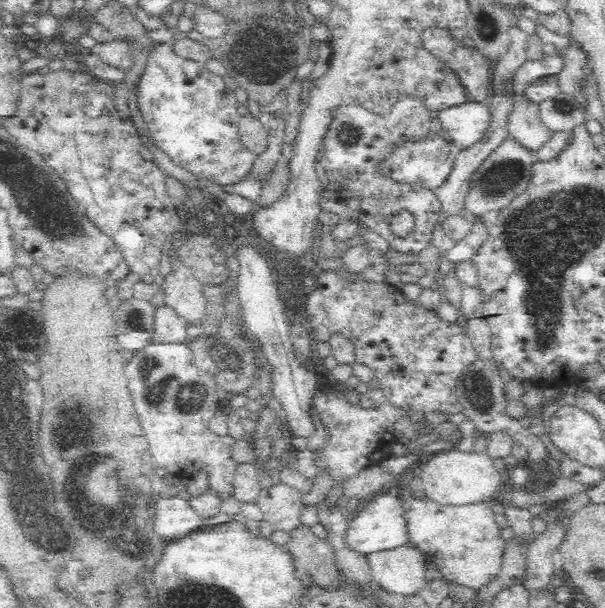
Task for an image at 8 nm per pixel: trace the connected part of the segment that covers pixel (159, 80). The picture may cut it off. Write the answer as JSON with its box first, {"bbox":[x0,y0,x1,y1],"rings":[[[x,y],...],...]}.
{"bbox":[138,43,257,186],"rings":[[[167,43],[158,44],[156,50],[150,52],[144,76],[138,84],[140,95],[140,109],[148,123],[148,129],[157,146],[176,165],[186,169],[197,179],[206,179],[220,186],[234,186],[242,182],[255,170],[257,160],[240,139],[239,120],[241,115],[237,110],[237,101],[234,91],[226,87],[222,77],[206,69],[202,62],[180,60],[175,57]]]}

